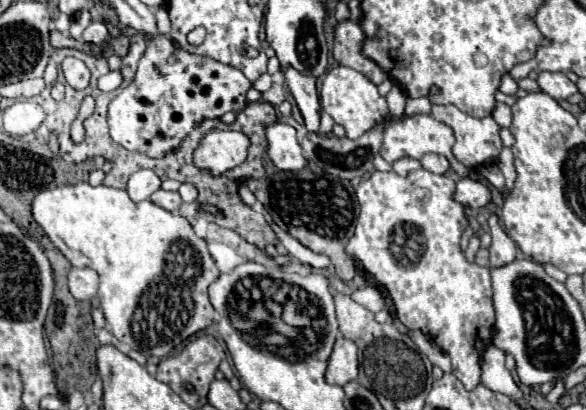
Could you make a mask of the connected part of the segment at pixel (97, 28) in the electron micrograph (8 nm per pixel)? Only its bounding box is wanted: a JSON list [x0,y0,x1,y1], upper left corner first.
[82,20,108,44]

